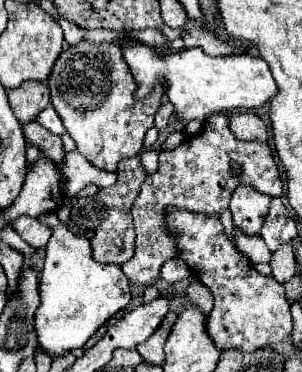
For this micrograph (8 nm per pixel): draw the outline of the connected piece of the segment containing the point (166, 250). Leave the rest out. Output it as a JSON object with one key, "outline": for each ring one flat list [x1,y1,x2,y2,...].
{"outline":[[214,113,204,121,204,131,188,137,186,141,182,141,180,147,176,147,174,151,162,151,160,153,160,165,158,171,148,175,146,181,142,183,140,195,136,197,134,205,132,205,132,217,134,217,134,229,138,231,136,237,136,251,134,257,130,261,126,261,122,265,122,271,126,273,126,277,130,279,130,283,136,285,152,285,160,279,160,269,168,259,180,257,178,255,178,245,176,245,176,235,166,227,166,209,172,207,182,207,194,213,204,213,204,215,214,215,218,217,224,209,228,209,228,201,234,193,236,187,240,185,250,185,260,193,266,193,270,197,280,197,282,195,282,179,280,179,280,171,278,165,272,157,272,149,268,143,246,143,246,141,238,141,232,131,228,129,228,117,226,113]]}

